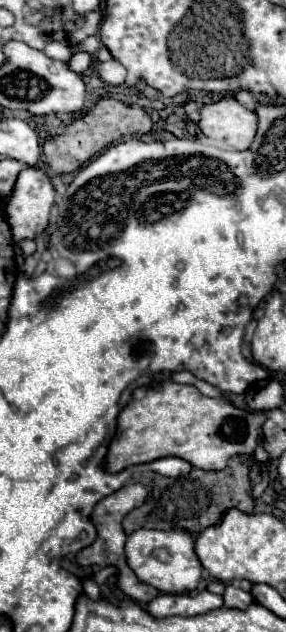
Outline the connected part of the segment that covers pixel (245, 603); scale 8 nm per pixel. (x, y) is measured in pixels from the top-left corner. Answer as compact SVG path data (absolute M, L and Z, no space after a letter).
M226 585L226 591L224 591L224 605L230 607L230 609L248 609L250 603L252 603L252 595L242 591L240 587L234 587L234 585Z

